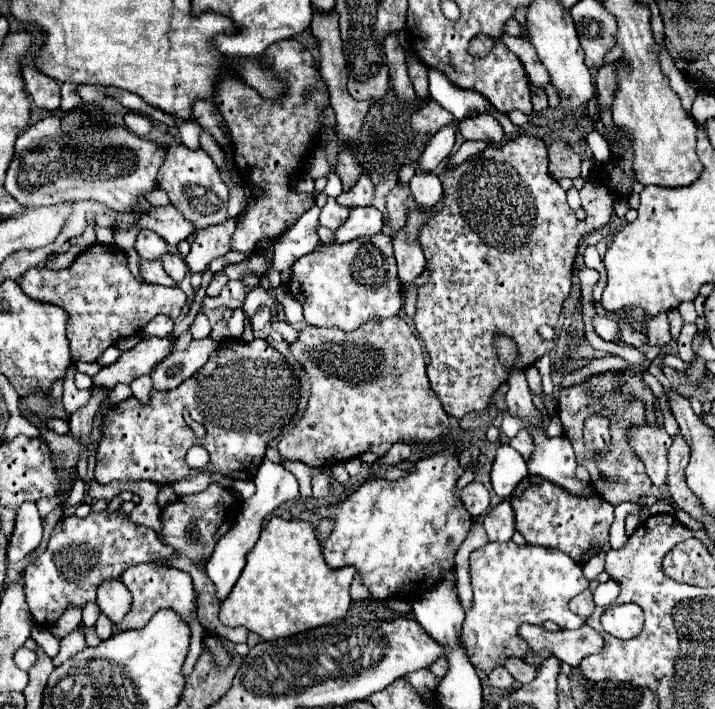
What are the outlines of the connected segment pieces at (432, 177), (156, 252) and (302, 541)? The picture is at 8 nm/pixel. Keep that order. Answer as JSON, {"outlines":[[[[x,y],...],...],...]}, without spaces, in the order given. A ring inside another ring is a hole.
{"outlines":[[[[416,173],[409,182],[412,197],[422,207],[432,207],[440,199],[442,183],[436,173]]],[[[140,229],[136,239],[136,251],[142,259],[160,259],[164,253],[168,253],[168,245],[154,231]]],[[[272,517],[256,541],[254,549],[250,551],[250,559],[236,581],[230,595],[222,601],[218,617],[228,627],[246,627],[248,631],[258,633],[264,641],[272,641],[278,637],[290,637],[318,625],[332,623],[342,619],[350,607],[350,585],[356,575],[354,567],[344,569],[328,569],[322,557],[322,549],[316,539],[316,531],[306,521],[284,521],[282,517]]]]}

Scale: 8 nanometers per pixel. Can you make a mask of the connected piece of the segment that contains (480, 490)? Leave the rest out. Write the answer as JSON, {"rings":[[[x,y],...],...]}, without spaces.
{"rings":[[[470,483],[462,489],[462,503],[464,507],[468,509],[468,513],[472,517],[480,517],[488,511],[488,505],[490,505],[490,495],[488,495],[488,489],[482,485],[482,483]]]}

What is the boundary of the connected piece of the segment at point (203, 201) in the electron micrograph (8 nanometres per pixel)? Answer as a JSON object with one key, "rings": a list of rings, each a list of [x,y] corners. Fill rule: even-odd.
{"rings":[[[174,143],[166,149],[166,159],[158,171],[158,187],[166,191],[170,203],[196,225],[196,229],[224,223],[228,219],[228,189],[222,183],[212,157],[200,149],[188,149],[184,143]]]}

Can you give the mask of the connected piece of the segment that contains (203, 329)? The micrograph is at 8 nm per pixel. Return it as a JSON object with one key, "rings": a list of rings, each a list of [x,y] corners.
{"rings":[[[198,313],[196,315],[196,319],[194,319],[194,323],[190,325],[190,333],[192,333],[192,337],[194,339],[204,339],[204,337],[208,337],[210,335],[210,321],[208,321],[208,317],[204,315],[204,313]]]}

